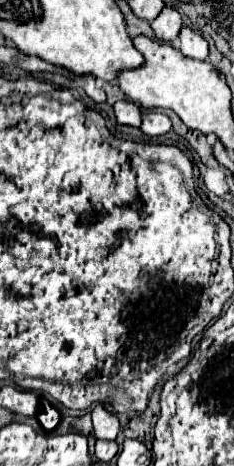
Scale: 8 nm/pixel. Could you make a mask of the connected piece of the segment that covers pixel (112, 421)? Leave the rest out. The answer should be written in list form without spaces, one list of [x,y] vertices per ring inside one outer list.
[[[97,405],[93,409],[93,427],[95,427],[95,437],[97,439],[107,439],[107,441],[115,441],[115,437],[119,435],[121,431],[121,425],[119,425],[119,419],[115,413],[107,411],[103,405]]]

